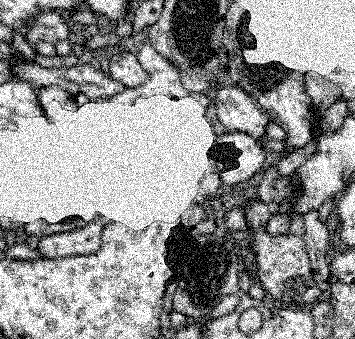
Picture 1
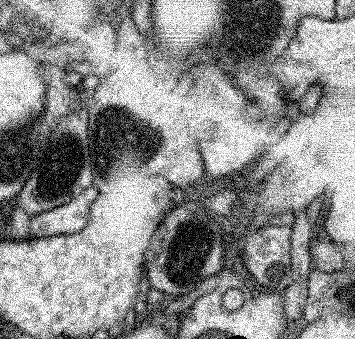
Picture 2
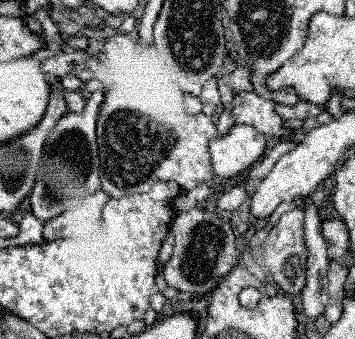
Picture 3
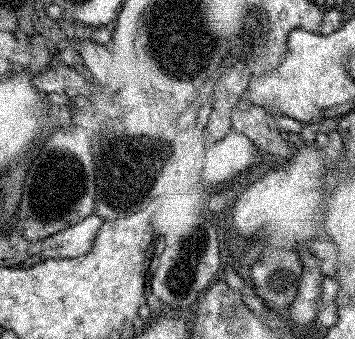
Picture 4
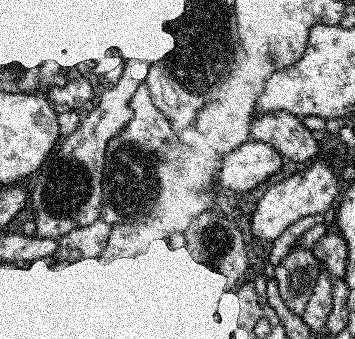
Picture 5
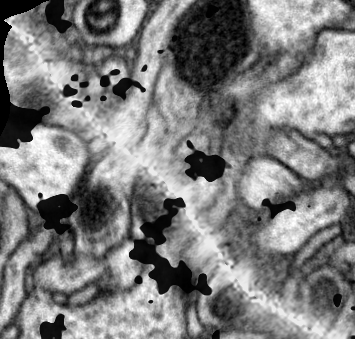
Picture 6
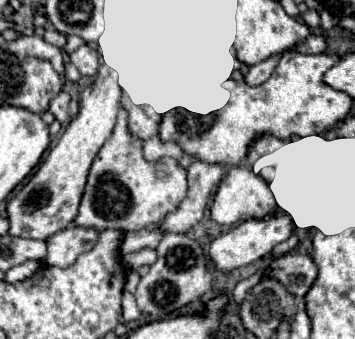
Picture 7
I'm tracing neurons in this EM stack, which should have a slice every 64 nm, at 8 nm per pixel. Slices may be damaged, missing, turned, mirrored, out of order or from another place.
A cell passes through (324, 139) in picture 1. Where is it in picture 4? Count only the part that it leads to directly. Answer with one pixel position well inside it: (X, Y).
(291, 194)

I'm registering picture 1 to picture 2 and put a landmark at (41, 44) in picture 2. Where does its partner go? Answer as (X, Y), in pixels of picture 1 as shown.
(45, 70)

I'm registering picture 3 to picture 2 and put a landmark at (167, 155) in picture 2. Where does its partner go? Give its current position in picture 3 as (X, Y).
(181, 156)

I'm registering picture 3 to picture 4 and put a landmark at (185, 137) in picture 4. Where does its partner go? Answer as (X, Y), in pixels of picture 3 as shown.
(187, 128)

